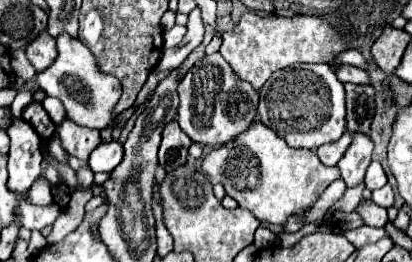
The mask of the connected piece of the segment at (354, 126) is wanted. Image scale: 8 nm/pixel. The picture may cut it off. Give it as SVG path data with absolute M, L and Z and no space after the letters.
M345 84L347 92L347 130L349 132L371 132L371 120L375 116L375 88Z

